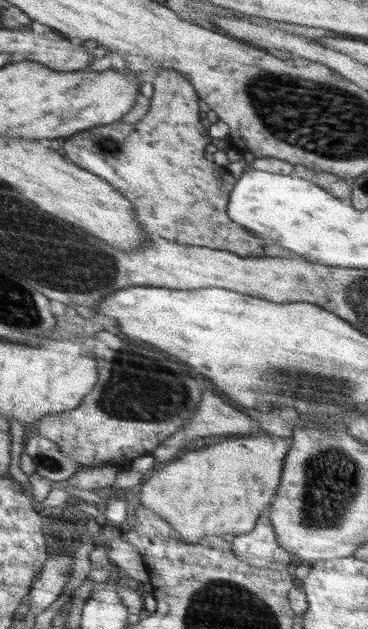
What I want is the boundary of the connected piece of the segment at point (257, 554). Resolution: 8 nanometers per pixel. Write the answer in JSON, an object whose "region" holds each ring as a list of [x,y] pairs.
{"region":[[[260,516],[251,533],[237,535],[233,541],[233,553],[241,561],[255,567],[283,571],[296,558],[285,551],[276,540],[270,517]]]}

